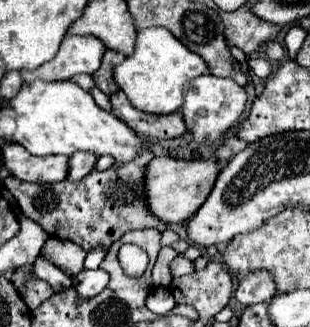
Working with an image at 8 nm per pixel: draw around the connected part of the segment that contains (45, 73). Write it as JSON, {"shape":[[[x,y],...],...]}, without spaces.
{"shape":[[[64,36],[58,54],[36,70],[20,70],[24,82],[68,80],[74,74],[94,74],[100,66],[106,46],[96,36]]]}

